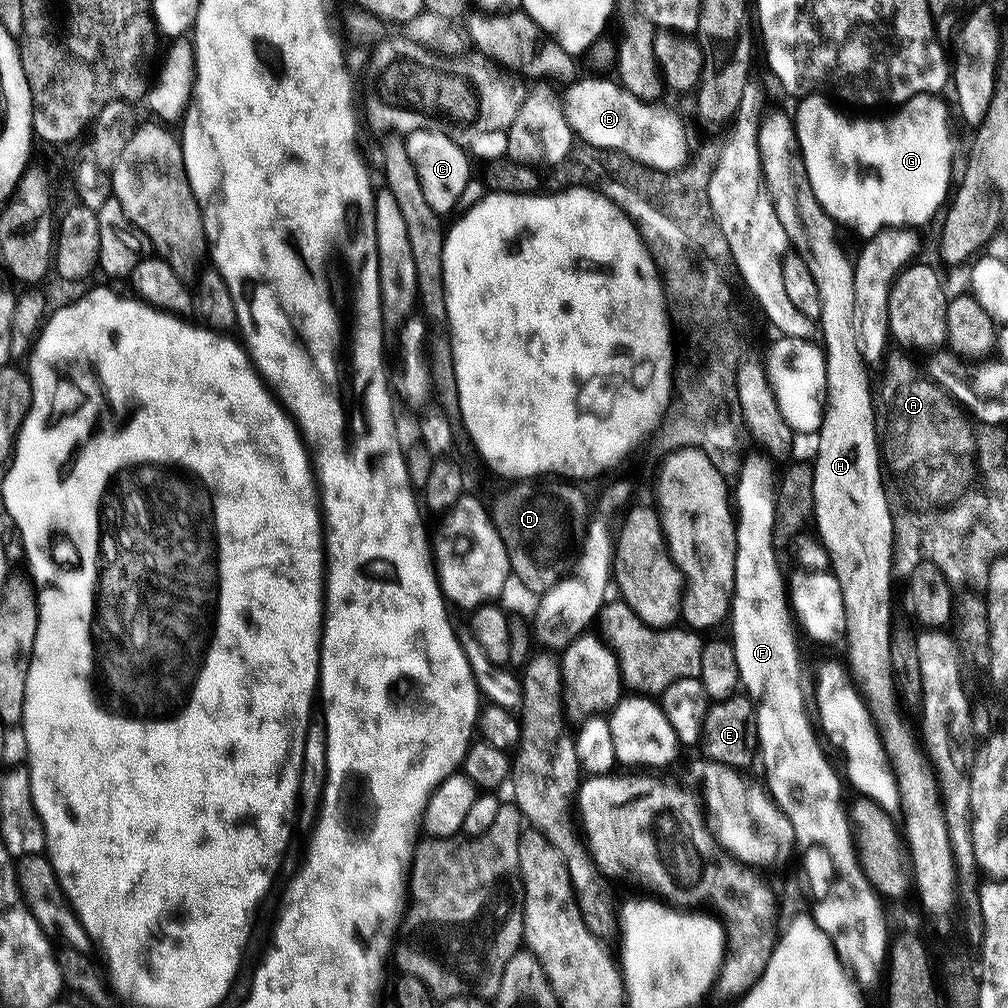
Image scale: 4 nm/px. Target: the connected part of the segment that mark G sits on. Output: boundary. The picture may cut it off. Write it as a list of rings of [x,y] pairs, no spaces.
[[[824,94],[803,97],[797,103],[800,105],[794,111],[794,127],[804,159],[804,173],[818,202],[826,205],[824,214],[829,221],[837,220],[863,238],[871,238],[885,228],[924,224],[936,211],[941,211],[953,180],[952,132],[948,129],[948,108],[940,99],[936,94],[915,96],[899,105],[893,116],[881,120],[851,120]]]

